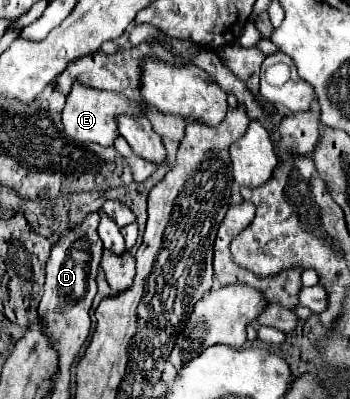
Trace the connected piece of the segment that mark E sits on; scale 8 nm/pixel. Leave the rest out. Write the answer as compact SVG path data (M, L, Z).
M73 85L71 93L67 95L67 103L63 107L63 127L65 135L69 135L75 141L81 143L97 143L101 147L111 147L115 139L119 137L117 129L117 117L119 115L141 115L143 103L141 101L131 101L123 93L113 93L113 91L99 91L93 87L81 87Z

